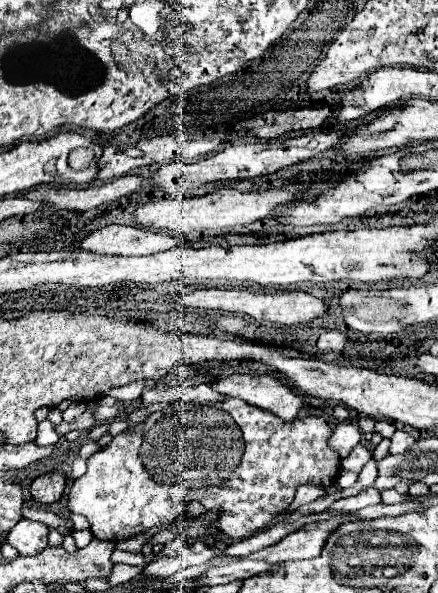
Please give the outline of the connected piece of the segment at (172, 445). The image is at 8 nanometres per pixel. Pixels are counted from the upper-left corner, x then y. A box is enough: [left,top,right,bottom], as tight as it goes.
[68,398,340,542]

